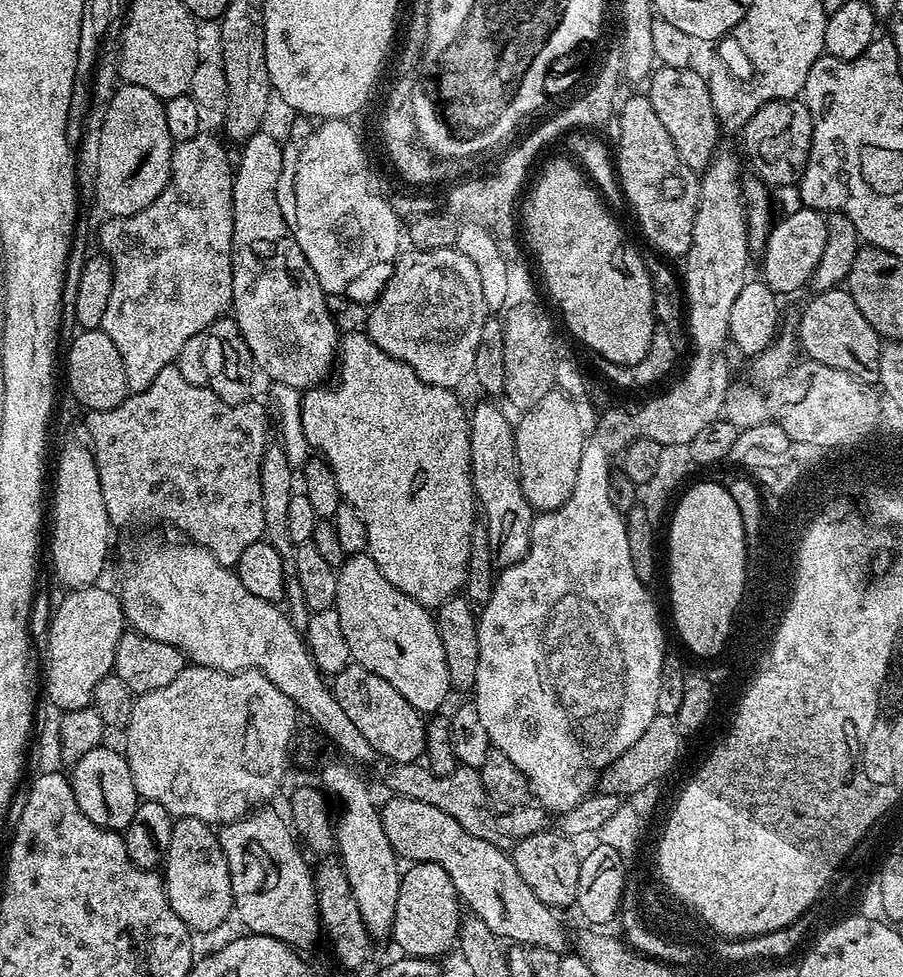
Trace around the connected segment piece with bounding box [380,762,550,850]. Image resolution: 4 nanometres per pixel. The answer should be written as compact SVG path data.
M391 762L383 765L380 776L389 788L389 793L405 796L418 802L427 802L429 806L438 806L462 830L474 834L474 838L482 838L482 842L490 842L495 848L510 850L522 838L530 838L530 834L538 834L549 827L549 813L539 806L525 806L516 808L513 812L495 811L488 802L488 795L482 786L482 778L475 768L456 767L450 774L434 774L423 763L394 764Z

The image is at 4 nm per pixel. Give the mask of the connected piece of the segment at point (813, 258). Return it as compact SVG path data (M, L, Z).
M796 206L789 216L775 221L772 233L768 236L768 244L762 253L764 273L762 279L777 294L796 292L799 288L809 287L815 268L822 259L827 238L827 220L825 213L817 208Z

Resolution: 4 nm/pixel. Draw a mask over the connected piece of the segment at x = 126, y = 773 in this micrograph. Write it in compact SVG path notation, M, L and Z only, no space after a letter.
M101 746L82 754L82 758L78 758L76 764L71 765L70 779L74 798L82 814L86 814L90 822L119 833L123 833L124 829L130 826L130 818L134 818L138 797L128 759L123 751L116 749L115 752L112 748Z

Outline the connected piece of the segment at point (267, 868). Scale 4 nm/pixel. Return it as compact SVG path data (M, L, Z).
M272 806L257 807L240 820L223 825L218 832L220 845L226 854L226 866L230 870L234 916L248 927L245 929L251 935L269 936L284 944L290 944L297 950L305 950L304 948L310 947L322 936L316 878L313 869L308 869L308 864L304 861L305 853L285 817L283 820L274 809L268 807Z

